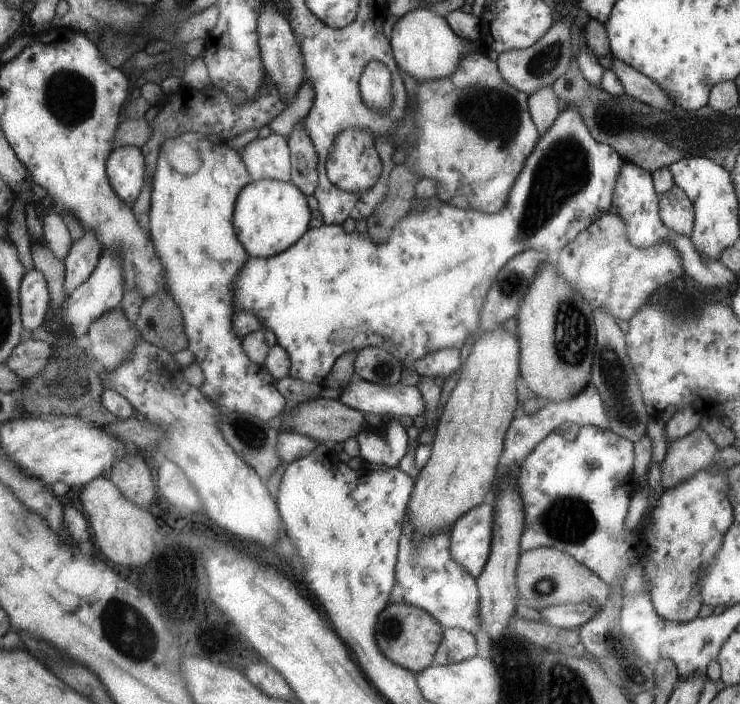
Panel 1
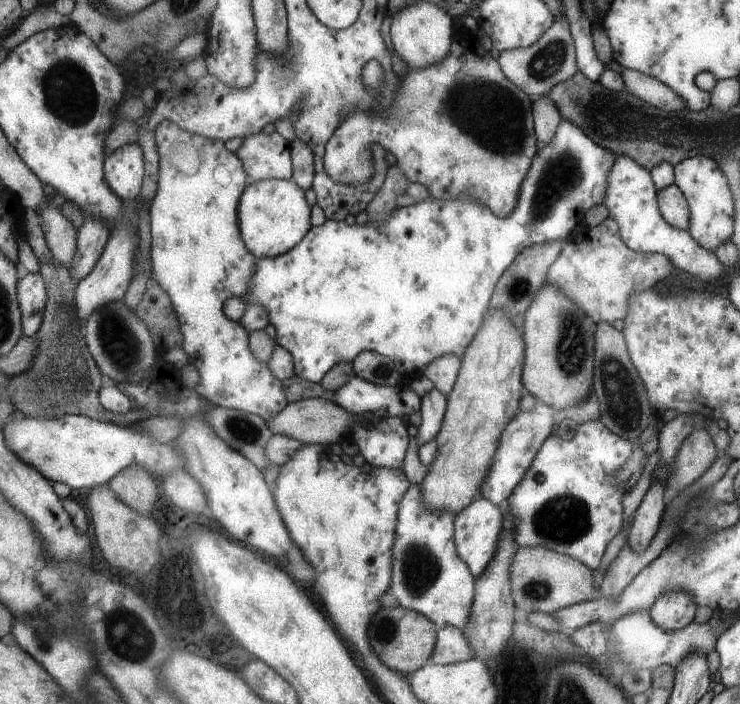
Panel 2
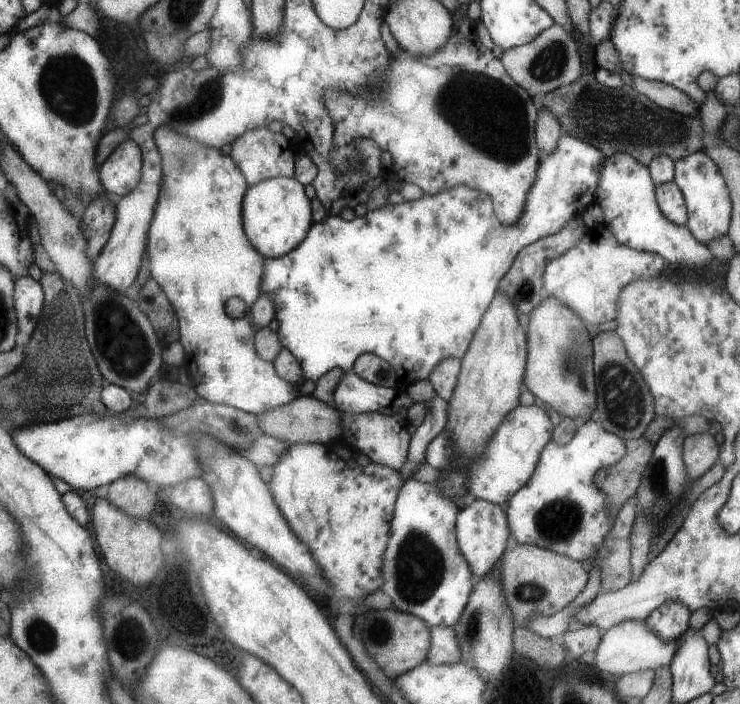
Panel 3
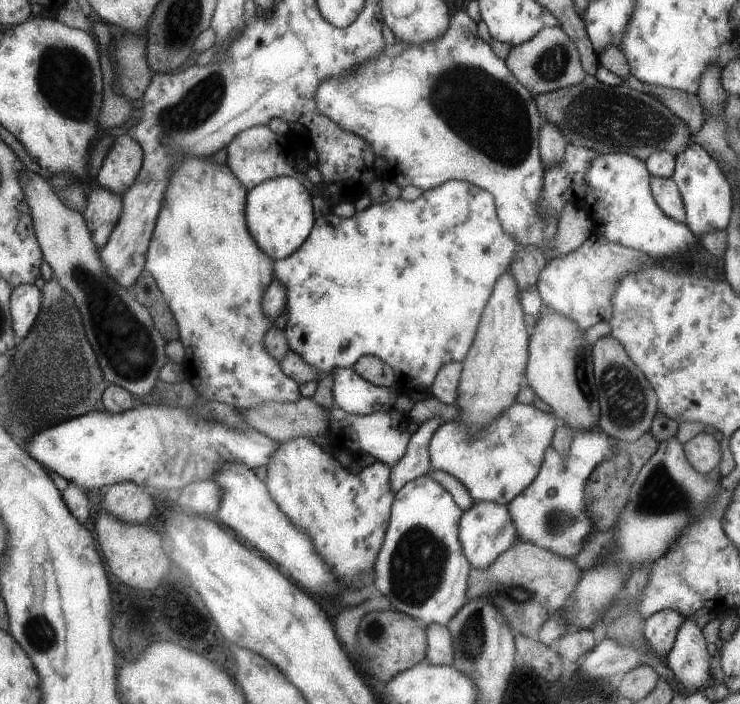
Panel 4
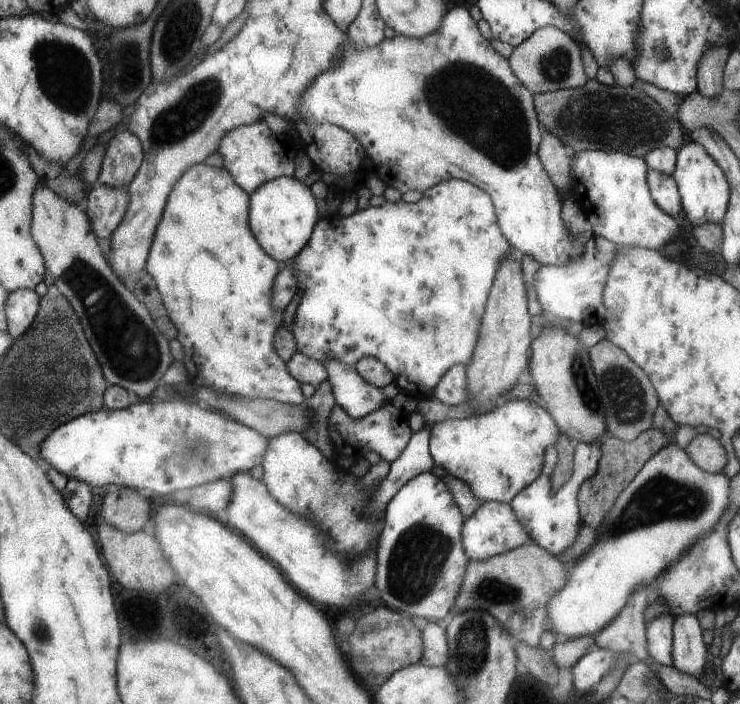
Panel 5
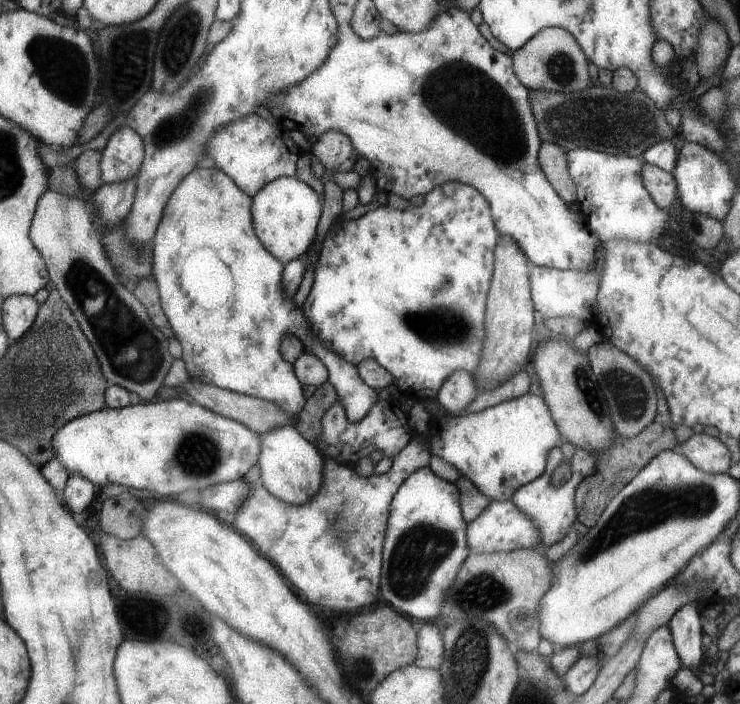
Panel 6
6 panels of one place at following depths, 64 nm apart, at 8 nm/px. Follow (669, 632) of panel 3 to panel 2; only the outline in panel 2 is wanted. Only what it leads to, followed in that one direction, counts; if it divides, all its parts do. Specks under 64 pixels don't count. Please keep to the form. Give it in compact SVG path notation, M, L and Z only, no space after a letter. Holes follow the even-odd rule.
M682 589L667 590L650 608L651 617L665 631L684 628L694 620L699 607L692 597L688 591Z

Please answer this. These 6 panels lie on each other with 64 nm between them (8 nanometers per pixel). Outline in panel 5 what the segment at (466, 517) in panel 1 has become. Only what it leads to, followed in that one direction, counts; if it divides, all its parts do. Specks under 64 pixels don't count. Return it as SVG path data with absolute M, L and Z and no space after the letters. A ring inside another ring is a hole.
M483 501L474 514L467 516L463 522L463 545L470 560L486 561L500 553L523 545L528 539L526 527L519 521L510 503Z

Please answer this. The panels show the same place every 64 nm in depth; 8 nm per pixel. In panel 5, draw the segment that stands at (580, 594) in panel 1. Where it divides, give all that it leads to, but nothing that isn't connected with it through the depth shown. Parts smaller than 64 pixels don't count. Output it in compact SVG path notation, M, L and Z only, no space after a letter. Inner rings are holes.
M530 538L515 549L486 561L470 560L450 616L468 609L482 609L494 615L517 641L538 646L547 626L548 606L569 580L566 562Z

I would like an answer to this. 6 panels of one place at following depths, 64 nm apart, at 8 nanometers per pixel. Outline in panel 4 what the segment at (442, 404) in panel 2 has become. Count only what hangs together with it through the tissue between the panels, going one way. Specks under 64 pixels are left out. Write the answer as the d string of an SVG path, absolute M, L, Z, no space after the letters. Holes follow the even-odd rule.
M438 415L428 418L419 424L418 430L411 434L407 454L398 465L391 467L391 489L398 492L407 482L419 476L426 475L432 470L430 457L430 444L436 431L445 423Z

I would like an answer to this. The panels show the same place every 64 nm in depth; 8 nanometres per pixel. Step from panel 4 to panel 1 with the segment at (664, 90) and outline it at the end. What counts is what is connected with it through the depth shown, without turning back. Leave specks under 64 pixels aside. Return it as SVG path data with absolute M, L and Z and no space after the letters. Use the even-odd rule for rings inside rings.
M613 59L613 63L613 71L622 80L625 93L631 95L634 99L638 99L639 102L647 103L658 110L667 111L675 107L672 100L668 98L668 94L648 76L637 72L632 66L628 66L628 64L624 64L620 60Z

